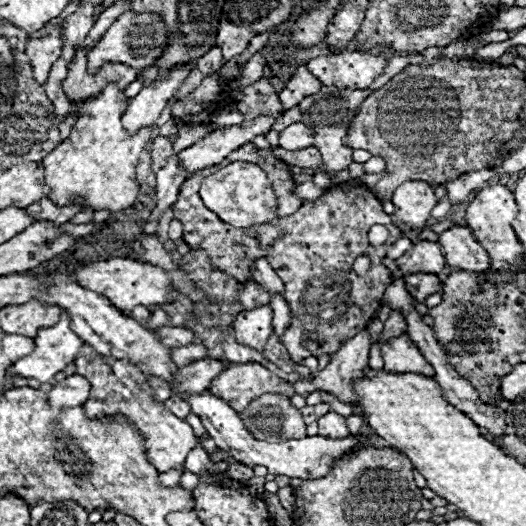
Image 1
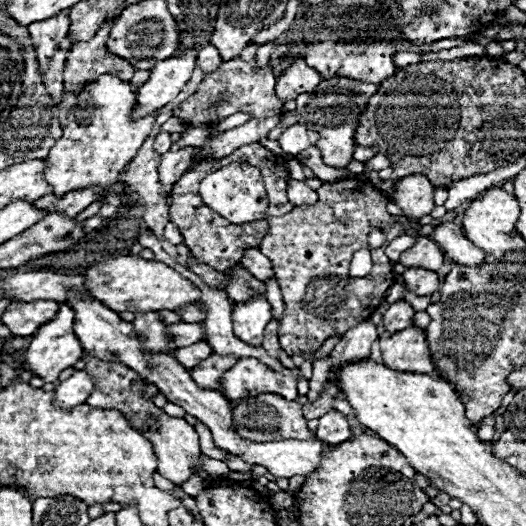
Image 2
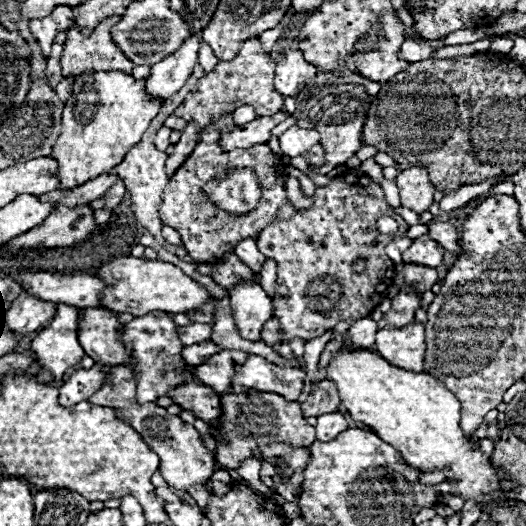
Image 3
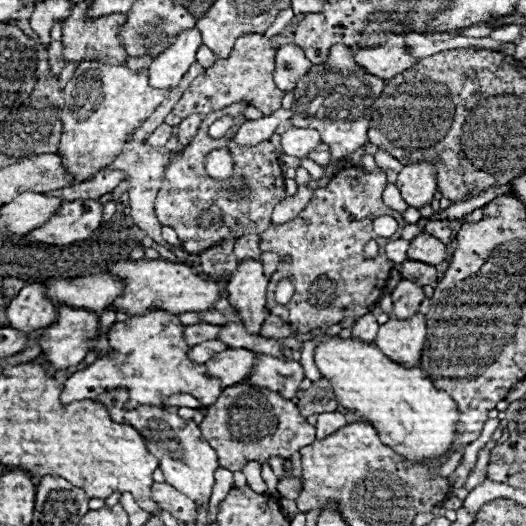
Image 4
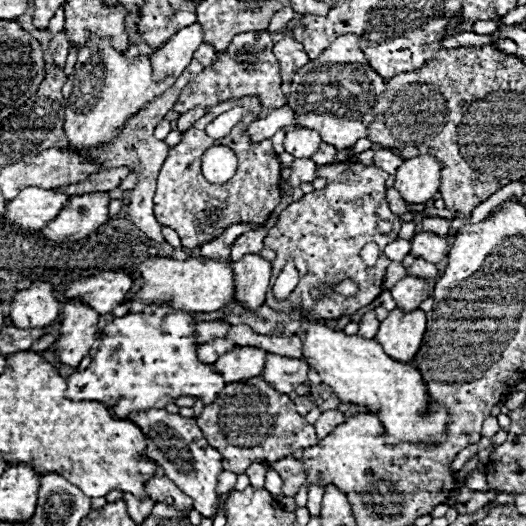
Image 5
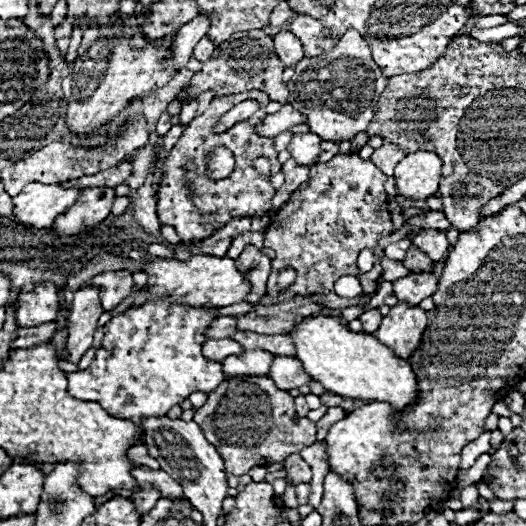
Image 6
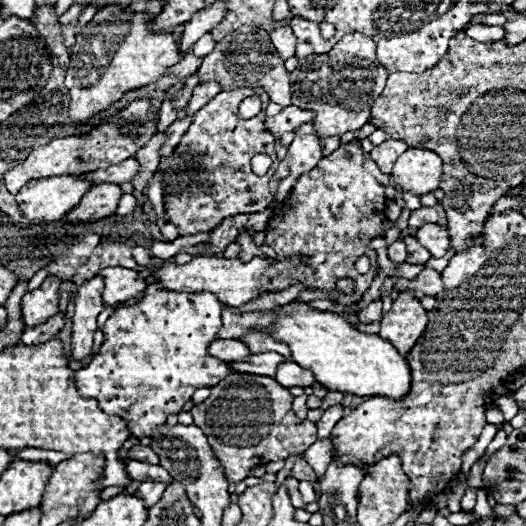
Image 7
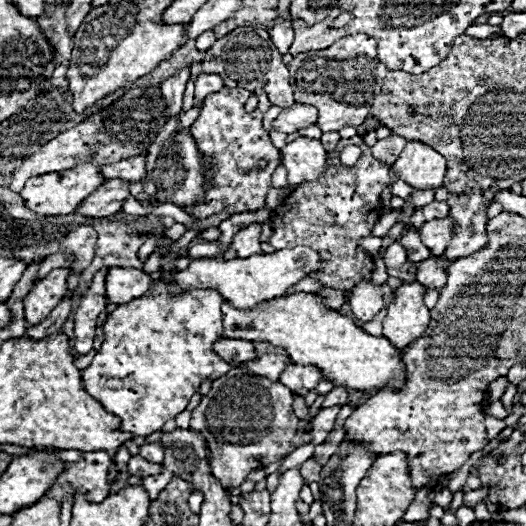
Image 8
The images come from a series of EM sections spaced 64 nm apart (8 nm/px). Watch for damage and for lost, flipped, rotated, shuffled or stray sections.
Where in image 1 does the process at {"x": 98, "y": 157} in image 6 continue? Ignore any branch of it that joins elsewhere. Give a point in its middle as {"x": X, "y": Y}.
{"x": 20, "y": 187}

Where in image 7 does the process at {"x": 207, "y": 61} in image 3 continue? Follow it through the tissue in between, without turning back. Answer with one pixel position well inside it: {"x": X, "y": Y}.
{"x": 205, "y": 45}

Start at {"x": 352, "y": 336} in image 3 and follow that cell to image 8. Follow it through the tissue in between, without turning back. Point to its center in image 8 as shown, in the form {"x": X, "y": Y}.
{"x": 368, "y": 300}

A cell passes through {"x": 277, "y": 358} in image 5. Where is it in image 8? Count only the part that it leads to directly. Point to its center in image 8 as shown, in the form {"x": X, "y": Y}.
{"x": 294, "y": 378}

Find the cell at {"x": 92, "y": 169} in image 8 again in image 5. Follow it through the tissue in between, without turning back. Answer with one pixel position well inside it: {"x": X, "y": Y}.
{"x": 33, "y": 208}

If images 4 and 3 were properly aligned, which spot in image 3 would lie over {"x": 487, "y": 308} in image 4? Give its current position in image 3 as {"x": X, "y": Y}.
{"x": 487, "y": 308}

